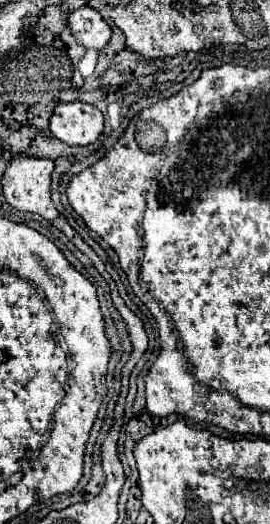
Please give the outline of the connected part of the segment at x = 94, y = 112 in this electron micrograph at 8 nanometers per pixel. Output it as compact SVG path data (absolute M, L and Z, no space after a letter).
M60 103L50 119L50 131L56 139L68 145L86 147L102 135L104 115L90 103Z

